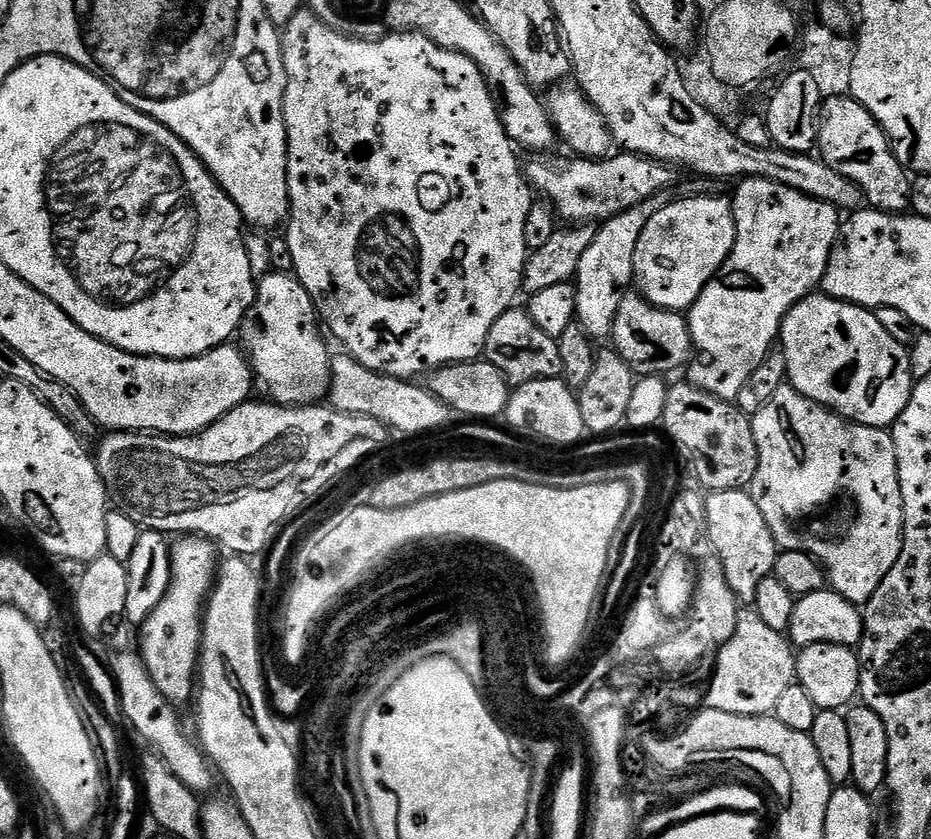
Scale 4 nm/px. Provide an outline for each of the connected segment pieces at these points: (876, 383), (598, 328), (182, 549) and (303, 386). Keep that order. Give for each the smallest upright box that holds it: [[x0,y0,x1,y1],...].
[[778,294,914,430],[576,190,674,341],[138,535,218,706],[238,271,333,406]]

